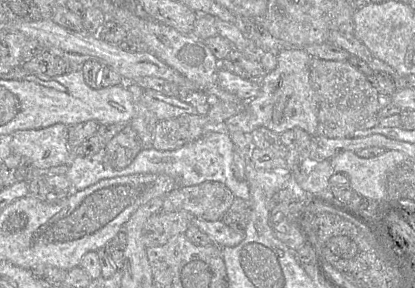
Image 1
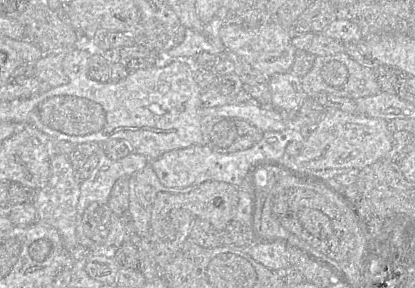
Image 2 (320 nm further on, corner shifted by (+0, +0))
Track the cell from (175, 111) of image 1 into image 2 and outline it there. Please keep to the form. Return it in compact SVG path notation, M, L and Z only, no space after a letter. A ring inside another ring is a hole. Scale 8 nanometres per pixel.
M231 103L223 106L203 108L202 118L239 118L243 119L262 132L282 131L288 127L288 121L282 112L270 106Z

